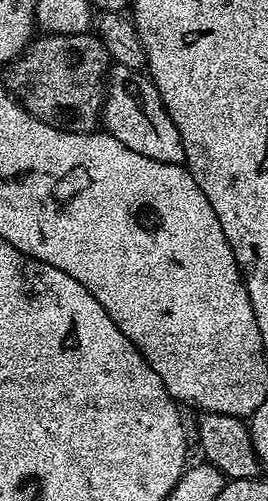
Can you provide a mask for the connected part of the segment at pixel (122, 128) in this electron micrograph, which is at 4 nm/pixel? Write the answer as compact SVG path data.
M117 65L109 69L104 88L102 126L110 136L114 136L114 140L130 148L132 152L138 152L140 156L150 156L150 160L171 166L184 161L180 129L170 120L162 104L162 96L158 96L158 88L147 73Z

